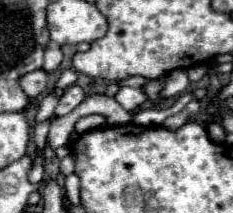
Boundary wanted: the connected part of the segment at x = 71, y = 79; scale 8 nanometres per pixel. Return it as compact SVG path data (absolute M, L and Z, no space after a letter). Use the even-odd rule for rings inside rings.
M68 69L68 70L64 71L61 74L59 80L57 81L57 83L54 87L54 90L51 93L57 97L61 97L66 88L68 88L71 85L76 84L77 79L78 79L78 75L75 70Z

